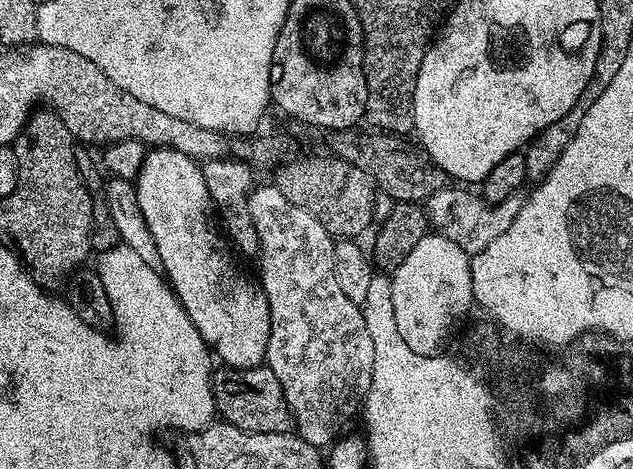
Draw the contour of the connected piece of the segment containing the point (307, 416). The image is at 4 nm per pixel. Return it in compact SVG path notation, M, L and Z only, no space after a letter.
M273 183L261 185L251 189L248 209L258 236L258 257L262 261L260 284L270 308L270 338L264 364L280 379L297 436L310 445L326 447L357 413L359 416L372 383L376 351L372 351L372 335L368 335L368 323L364 323L360 306L344 295L340 279L336 279L335 238L304 207L296 207L296 203L284 199Z

